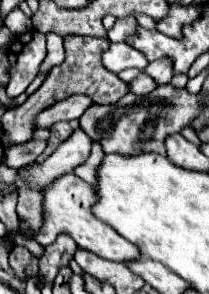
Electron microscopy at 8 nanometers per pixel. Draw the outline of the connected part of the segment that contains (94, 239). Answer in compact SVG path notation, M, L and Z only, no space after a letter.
M63 174L57 180L53 180L51 186L43 188L43 204L41 204L41 214L43 214L43 226L35 240L43 246L55 242L59 234L71 236L79 248L89 250L101 258L113 260L113 262L129 262L139 258L139 250L127 242L123 236L119 236L111 226L103 224L95 216L91 216L91 204L95 202L95 192L91 192L91 184L81 180L75 174Z

